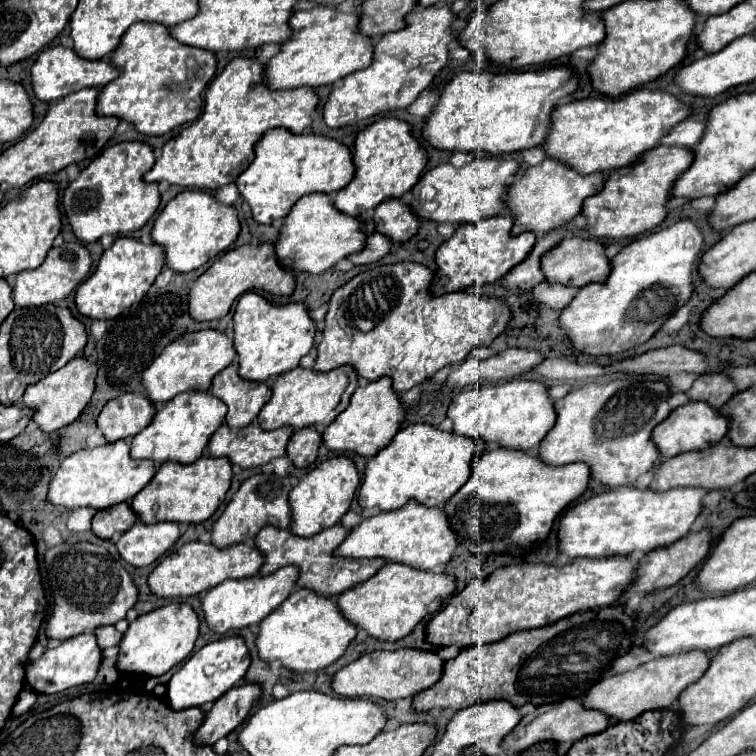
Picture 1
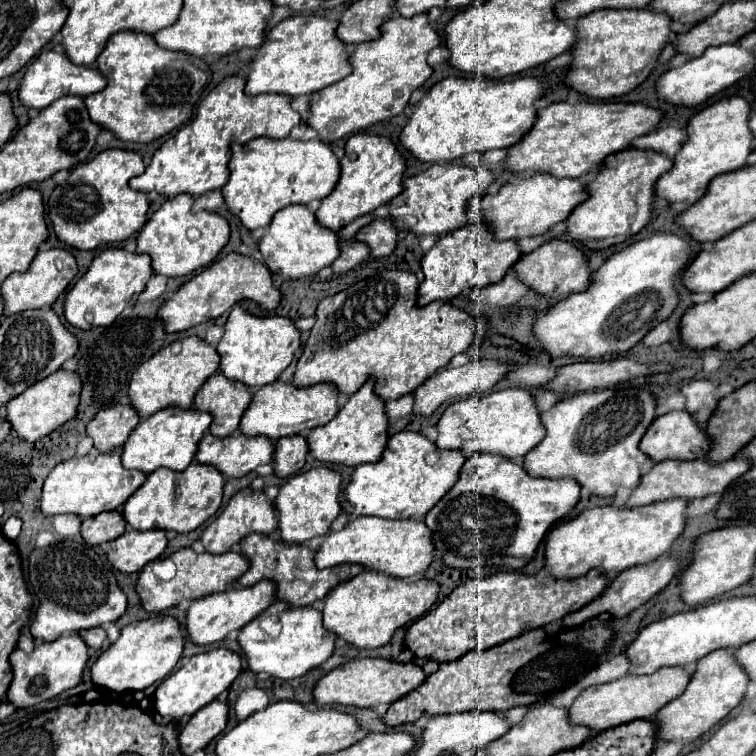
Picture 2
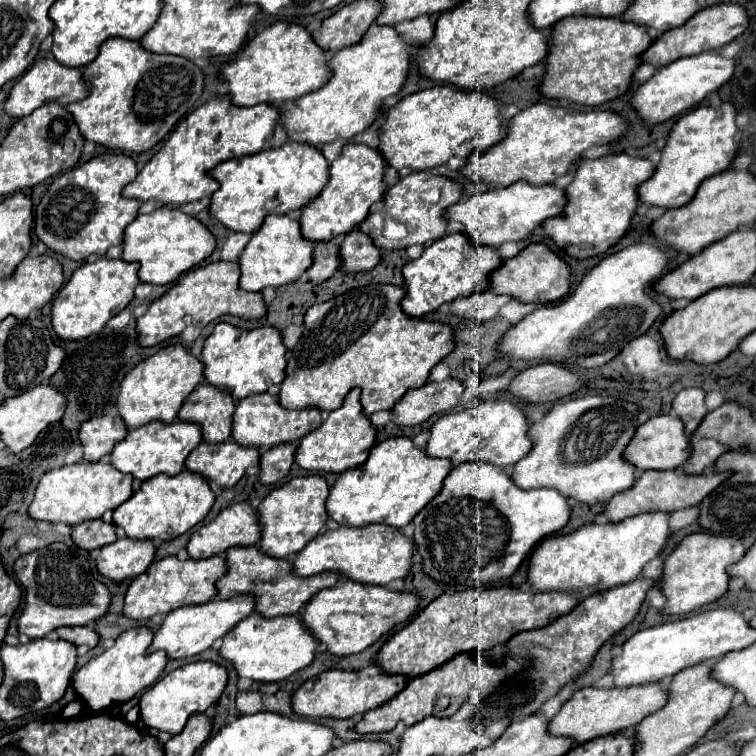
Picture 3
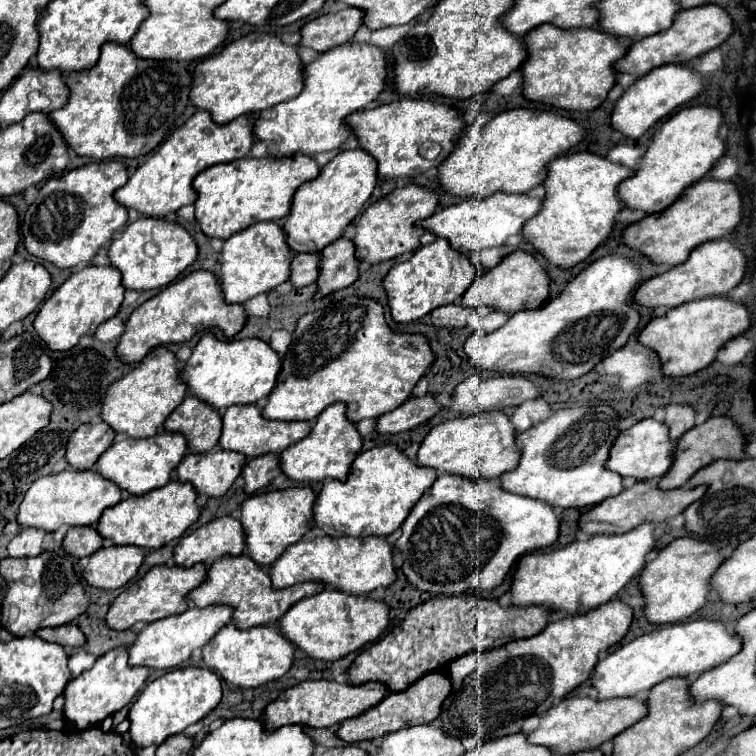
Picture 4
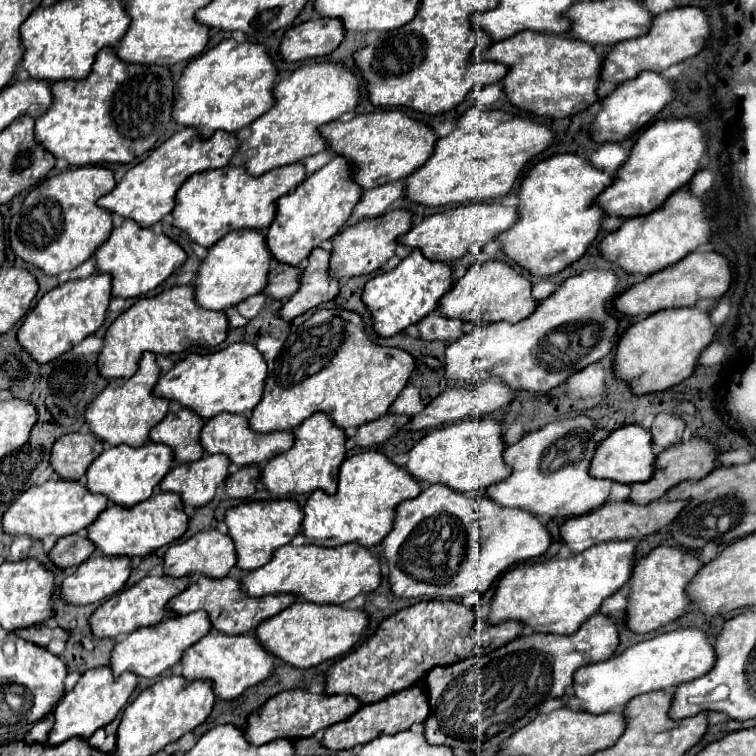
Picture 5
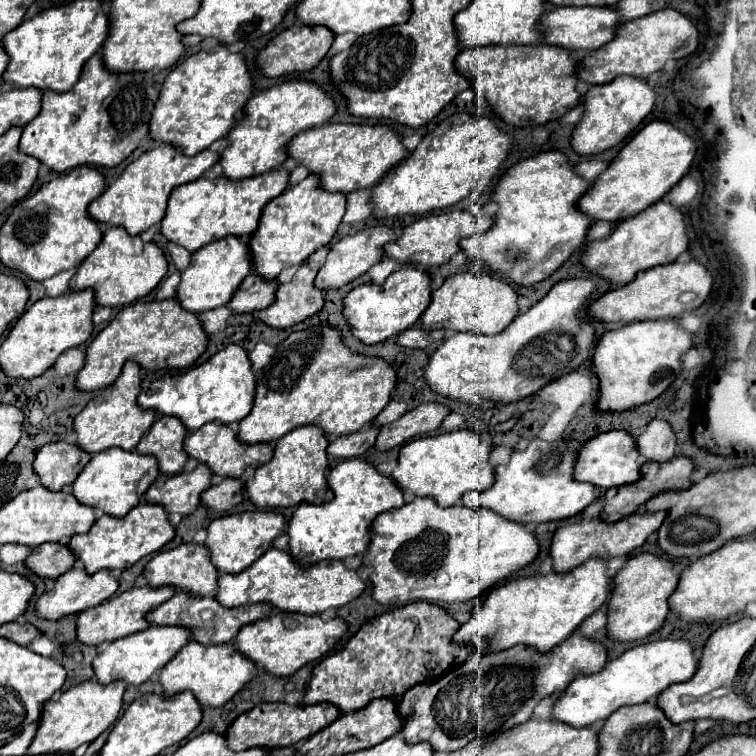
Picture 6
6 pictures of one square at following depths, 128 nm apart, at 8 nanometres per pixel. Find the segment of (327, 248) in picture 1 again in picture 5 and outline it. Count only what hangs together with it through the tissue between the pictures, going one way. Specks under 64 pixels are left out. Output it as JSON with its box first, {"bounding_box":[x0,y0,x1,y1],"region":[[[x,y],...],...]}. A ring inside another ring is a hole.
{"bounding_box":[196,228,272,310],"region":[[[244,228],[228,232],[220,238],[208,252],[196,280],[196,302],[208,310],[226,310],[238,302],[260,294],[268,284],[268,272],[272,264],[270,248],[266,246],[266,236],[260,230]]]}

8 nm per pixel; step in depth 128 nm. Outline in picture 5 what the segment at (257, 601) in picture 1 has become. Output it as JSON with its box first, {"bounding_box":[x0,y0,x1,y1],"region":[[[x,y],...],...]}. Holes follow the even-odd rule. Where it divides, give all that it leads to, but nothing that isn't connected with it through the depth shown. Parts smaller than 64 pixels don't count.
{"bounding_box":[110,612,212,678],"region":[[[192,612],[188,616],[172,616],[168,620],[162,620],[156,626],[138,628],[136,632],[128,634],[124,640],[116,644],[110,660],[114,676],[128,670],[144,678],[156,678],[168,668],[176,666],[180,662],[180,656],[184,656],[184,648],[196,644],[196,640],[206,636],[210,630],[212,626],[208,624],[208,616],[204,616],[204,612]]]}

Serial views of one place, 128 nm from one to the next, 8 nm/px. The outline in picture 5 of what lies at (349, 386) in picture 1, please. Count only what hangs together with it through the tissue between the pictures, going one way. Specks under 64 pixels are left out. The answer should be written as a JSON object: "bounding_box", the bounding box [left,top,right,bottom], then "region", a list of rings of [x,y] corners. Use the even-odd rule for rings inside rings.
{"bounding_box":[200,412,294,466],"region":[[[222,412],[220,416],[214,416],[212,420],[206,422],[200,442],[208,454],[226,454],[232,460],[232,464],[248,466],[248,464],[264,464],[270,458],[288,450],[294,442],[294,432],[292,430],[268,432],[268,434],[252,432],[252,428],[248,428],[246,416],[228,416],[228,412]]]}

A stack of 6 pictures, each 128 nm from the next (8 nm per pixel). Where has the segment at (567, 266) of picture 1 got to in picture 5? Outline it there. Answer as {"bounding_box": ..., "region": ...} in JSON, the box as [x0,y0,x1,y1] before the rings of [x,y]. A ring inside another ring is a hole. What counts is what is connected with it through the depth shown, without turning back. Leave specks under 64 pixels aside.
{"bounding_box":[440,260,538,324],"region":[[[494,260],[484,264],[474,264],[466,276],[456,280],[452,290],[440,300],[440,314],[448,318],[460,318],[464,322],[474,324],[490,324],[490,322],[520,322],[528,318],[536,310],[538,302],[532,296],[532,284],[530,280],[516,270],[512,264]]]}

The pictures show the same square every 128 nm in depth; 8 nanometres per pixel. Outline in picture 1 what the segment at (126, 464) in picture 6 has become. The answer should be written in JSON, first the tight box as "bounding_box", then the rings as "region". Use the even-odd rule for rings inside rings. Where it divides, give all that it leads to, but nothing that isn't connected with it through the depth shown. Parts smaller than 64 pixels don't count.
{"bounding_box":[130,390,228,464],"region":[[[188,390],[184,394],[178,394],[156,412],[154,420],[140,434],[132,438],[130,454],[132,458],[150,458],[156,464],[168,460],[180,464],[192,464],[204,454],[212,434],[224,422],[224,412],[228,412],[228,408],[224,408],[220,400],[208,396],[208,392],[204,390]]]}

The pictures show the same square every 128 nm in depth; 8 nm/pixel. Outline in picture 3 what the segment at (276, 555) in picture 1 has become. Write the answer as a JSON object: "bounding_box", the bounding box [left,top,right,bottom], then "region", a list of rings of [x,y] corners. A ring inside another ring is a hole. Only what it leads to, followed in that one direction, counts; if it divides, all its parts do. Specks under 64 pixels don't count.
{"bounding_box":[218,546,342,618],"region":[[[236,546],[226,550],[228,572],[218,580],[218,598],[232,598],[236,594],[256,596],[256,610],[266,618],[300,614],[300,610],[324,588],[336,586],[342,580],[340,572],[322,572],[316,576],[296,576],[292,562],[286,558],[268,558],[258,546]]]}

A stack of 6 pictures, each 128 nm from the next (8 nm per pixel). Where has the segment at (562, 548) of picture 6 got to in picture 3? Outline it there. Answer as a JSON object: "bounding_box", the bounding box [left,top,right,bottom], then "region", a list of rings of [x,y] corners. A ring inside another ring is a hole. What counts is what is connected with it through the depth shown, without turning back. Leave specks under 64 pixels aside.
{"bounding_box":[606,468,732,522],"region":[[[680,468],[674,470],[646,470],[640,480],[616,494],[606,508],[606,514],[610,518],[610,522],[620,522],[628,516],[640,514],[640,512],[648,512],[648,510],[680,510],[680,508],[688,508],[688,506],[696,506],[700,504],[710,492],[714,492],[718,488],[720,482],[724,482],[732,472],[704,472],[704,474],[684,474]]]}

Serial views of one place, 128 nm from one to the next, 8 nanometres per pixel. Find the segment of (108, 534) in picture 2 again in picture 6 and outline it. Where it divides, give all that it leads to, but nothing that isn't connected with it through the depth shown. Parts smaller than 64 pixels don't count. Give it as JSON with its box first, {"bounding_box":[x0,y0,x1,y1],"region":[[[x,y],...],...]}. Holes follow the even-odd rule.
{"bounding_box":[26,542,76,578],"region":[[[64,542],[40,544],[32,552],[32,556],[26,558],[26,566],[34,574],[44,576],[44,578],[58,578],[70,568],[74,568],[74,564],[76,564],[76,556],[72,548],[68,548],[68,544]]]}

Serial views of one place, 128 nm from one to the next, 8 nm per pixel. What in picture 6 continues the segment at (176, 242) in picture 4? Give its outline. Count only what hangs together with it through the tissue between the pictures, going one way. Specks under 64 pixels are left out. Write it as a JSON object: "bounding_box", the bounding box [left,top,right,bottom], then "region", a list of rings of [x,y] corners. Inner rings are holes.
{"bounding_box":[70,226,168,306],"region":[[[112,226],[104,232],[98,248],[80,264],[70,288],[94,288],[98,306],[126,306],[152,292],[168,272],[168,260],[162,248],[154,242],[144,242],[140,236],[130,236],[122,226]]]}

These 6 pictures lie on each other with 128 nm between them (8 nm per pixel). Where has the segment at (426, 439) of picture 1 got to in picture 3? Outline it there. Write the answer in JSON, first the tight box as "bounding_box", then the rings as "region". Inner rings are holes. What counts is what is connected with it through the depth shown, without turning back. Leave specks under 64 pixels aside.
{"bounding_box":[326,436,452,528],"region":[[[396,436],[376,444],[362,468],[340,474],[336,484],[330,488],[326,502],[330,518],[342,526],[364,526],[364,524],[388,524],[394,528],[406,526],[436,492],[444,476],[452,470],[452,460],[430,458],[410,438]]]}

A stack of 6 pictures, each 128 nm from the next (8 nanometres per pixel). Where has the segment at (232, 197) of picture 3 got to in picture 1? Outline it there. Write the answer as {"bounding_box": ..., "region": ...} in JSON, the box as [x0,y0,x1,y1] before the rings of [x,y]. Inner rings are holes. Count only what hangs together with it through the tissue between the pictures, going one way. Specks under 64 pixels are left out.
{"bounding_box":[236,128,356,224],"region":[[[276,128],[266,132],[256,144],[256,158],[238,176],[236,184],[242,198],[250,204],[254,220],[260,224],[272,224],[274,220],[288,216],[288,208],[292,208],[302,196],[314,192],[338,192],[354,174],[356,166],[352,164],[352,152],[342,142],[320,134],[296,136],[286,128]]]}

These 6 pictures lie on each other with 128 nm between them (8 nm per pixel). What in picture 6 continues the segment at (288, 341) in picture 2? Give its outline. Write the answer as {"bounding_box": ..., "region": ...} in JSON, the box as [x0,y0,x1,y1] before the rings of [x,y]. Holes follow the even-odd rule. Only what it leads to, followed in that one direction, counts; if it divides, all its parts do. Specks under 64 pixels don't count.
{"bounding_box":[138,344,256,432],"region":[[[230,344],[226,346],[224,350],[216,352],[210,360],[206,360],[204,364],[198,364],[198,366],[192,366],[192,368],[186,368],[186,370],[180,370],[178,374],[166,374],[166,376],[160,376],[158,380],[154,380],[148,390],[144,390],[140,396],[138,396],[138,404],[142,408],[152,408],[156,410],[158,414],[170,414],[170,416],[178,416],[182,420],[182,424],[194,432],[198,430],[200,426],[204,426],[206,422],[222,422],[222,424],[234,424],[234,422],[240,422],[244,416],[248,416],[248,412],[252,410],[252,400],[256,396],[256,380],[254,380],[254,370],[252,370],[252,364],[248,360],[248,352],[242,348],[242,346],[236,346],[236,344]]]}

